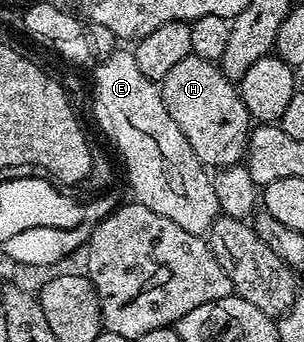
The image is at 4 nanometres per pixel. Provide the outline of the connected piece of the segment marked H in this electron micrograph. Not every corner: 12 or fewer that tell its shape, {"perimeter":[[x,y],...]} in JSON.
{"perimeter":[[192,55],[159,88],[202,165],[236,165],[251,118],[238,86]]}

